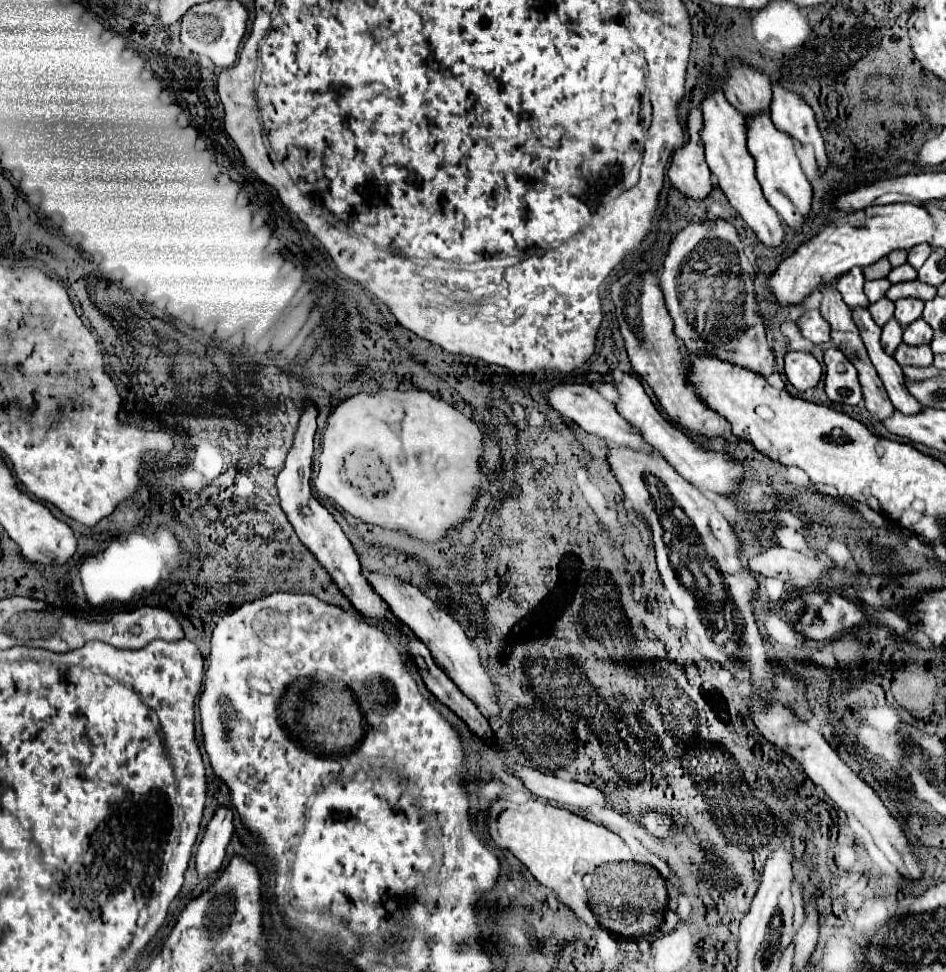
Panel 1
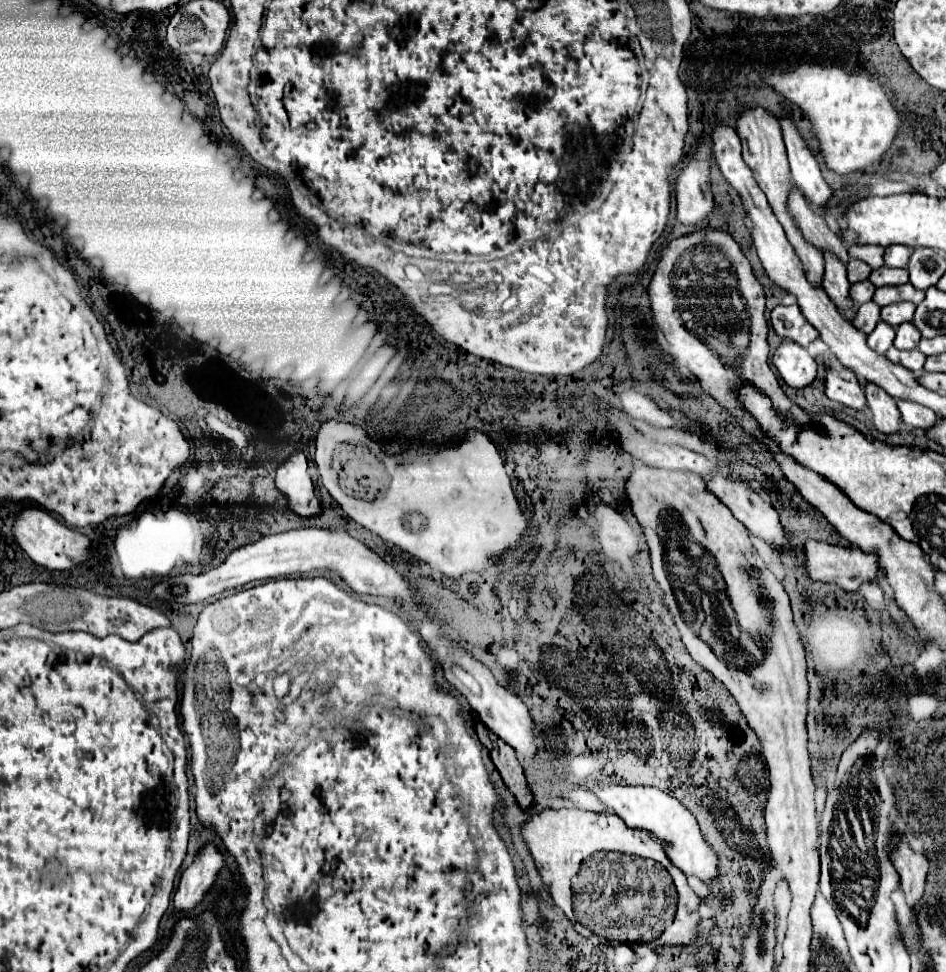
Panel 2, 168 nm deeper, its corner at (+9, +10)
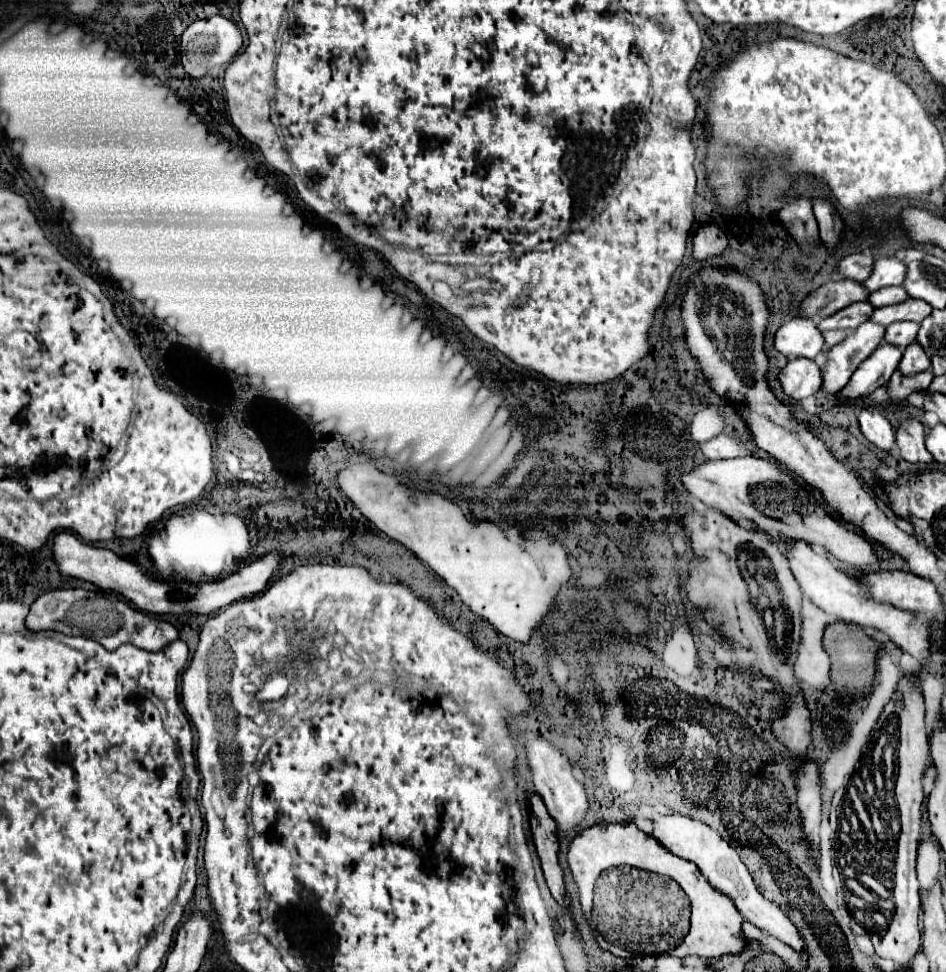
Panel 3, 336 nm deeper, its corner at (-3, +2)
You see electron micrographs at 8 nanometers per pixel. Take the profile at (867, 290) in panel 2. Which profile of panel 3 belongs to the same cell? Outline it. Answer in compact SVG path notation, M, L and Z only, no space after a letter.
M859 301L859 303L853 303L841 311L837 311L835 315L827 317L827 319L821 319L817 323L819 331L829 331L829 329L855 329L859 327L861 323L865 323L873 313L873 307L867 303L867 301Z

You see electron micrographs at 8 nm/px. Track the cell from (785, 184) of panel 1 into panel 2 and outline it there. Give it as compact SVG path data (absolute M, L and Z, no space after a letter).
M795 187L797 191L791 191L791 199L787 199L787 211L791 211L795 225L799 227L799 231L803 233L803 237L817 247L823 255L829 253L847 265L849 257L847 257L847 249L843 245L843 241L829 229L825 217L817 215L811 211L807 199L803 199L803 193L799 191L799 187Z

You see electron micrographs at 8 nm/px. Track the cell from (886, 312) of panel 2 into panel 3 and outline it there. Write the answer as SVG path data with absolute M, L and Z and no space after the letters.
M901 321L901 323L891 323L885 329L885 343L895 345L899 349L905 349L907 345L911 345L917 337L919 331L919 323L911 323L911 321Z

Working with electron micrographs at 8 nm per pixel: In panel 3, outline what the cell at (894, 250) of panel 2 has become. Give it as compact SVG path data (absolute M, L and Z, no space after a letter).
M897 257L877 259L869 279L863 281L863 287L867 287L867 291L873 293L887 285L901 285L905 279L905 271L907 271L905 263L901 263Z

